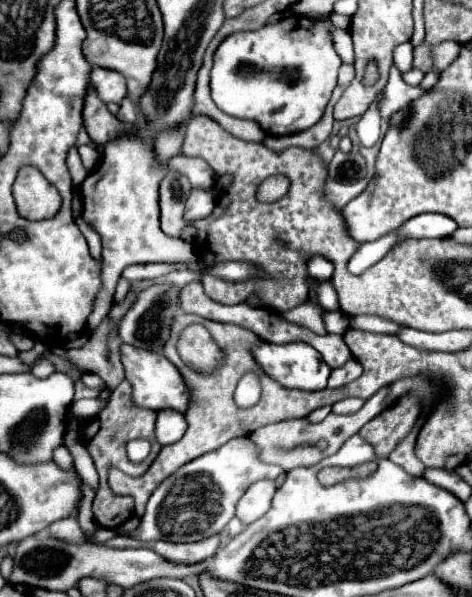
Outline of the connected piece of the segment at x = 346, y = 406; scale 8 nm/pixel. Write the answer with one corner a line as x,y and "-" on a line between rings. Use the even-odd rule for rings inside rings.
347,397
347,399
341,399
341,401
333,403
333,405
331,405
331,411
337,413
337,415
349,415
349,413
359,411
359,409
363,407
363,403
365,403
365,401
357,399
357,397

